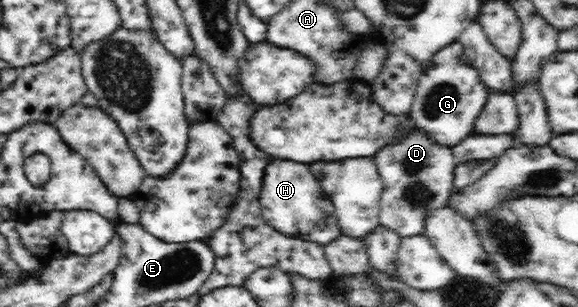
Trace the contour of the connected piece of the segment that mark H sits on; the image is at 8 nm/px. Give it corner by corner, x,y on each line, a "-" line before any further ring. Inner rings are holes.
272,157
265,163
261,177
260,204
265,222
284,232
288,237
300,237
323,246
340,235
330,197
327,196
326,191
323,191
315,172
312,171
311,164

